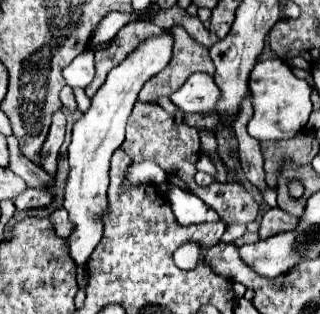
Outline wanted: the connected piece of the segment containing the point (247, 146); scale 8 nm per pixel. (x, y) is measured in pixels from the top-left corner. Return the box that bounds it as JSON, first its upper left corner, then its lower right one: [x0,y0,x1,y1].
[232,96,268,192]

